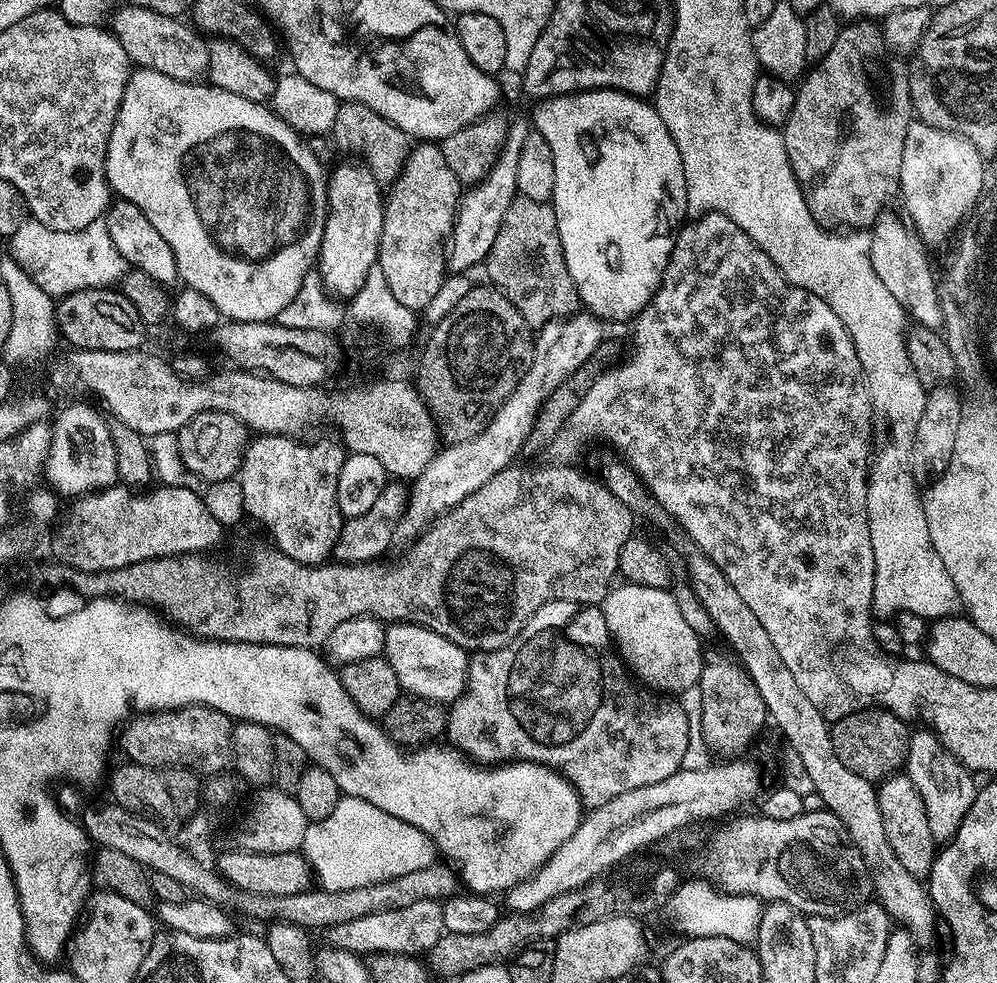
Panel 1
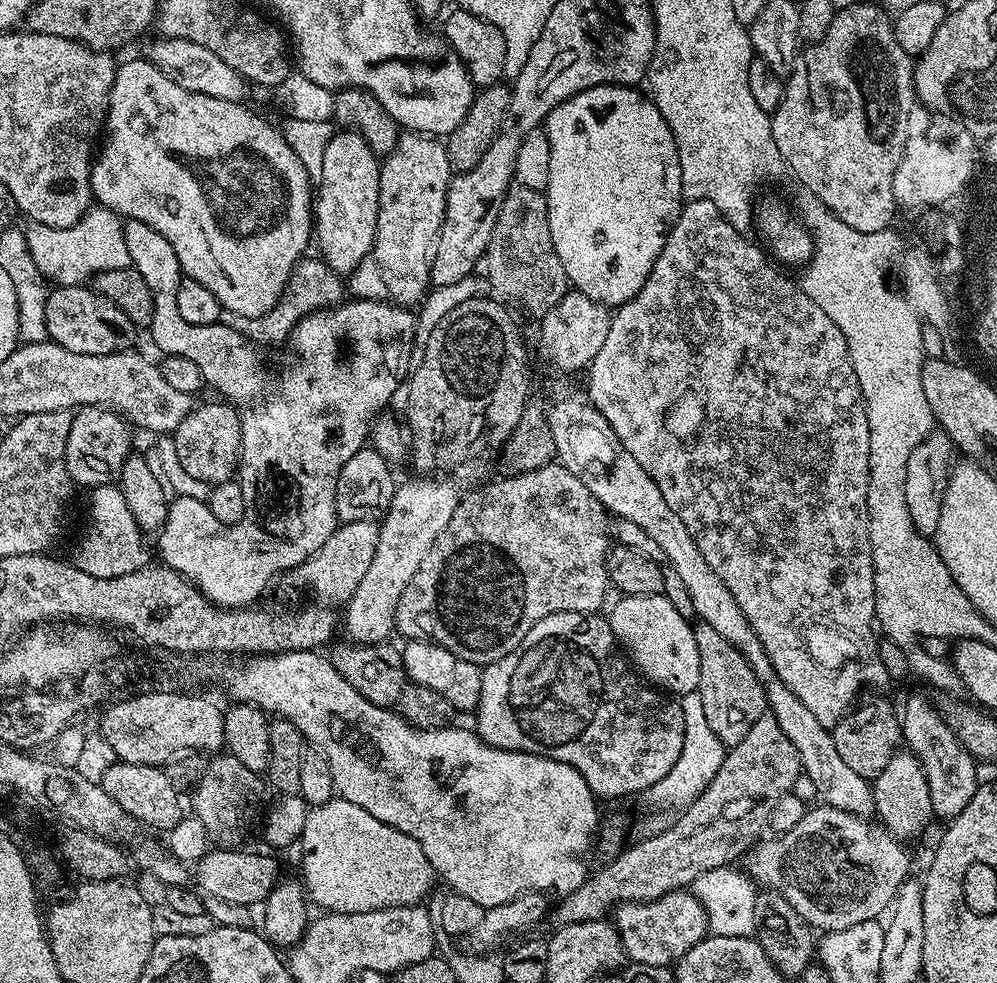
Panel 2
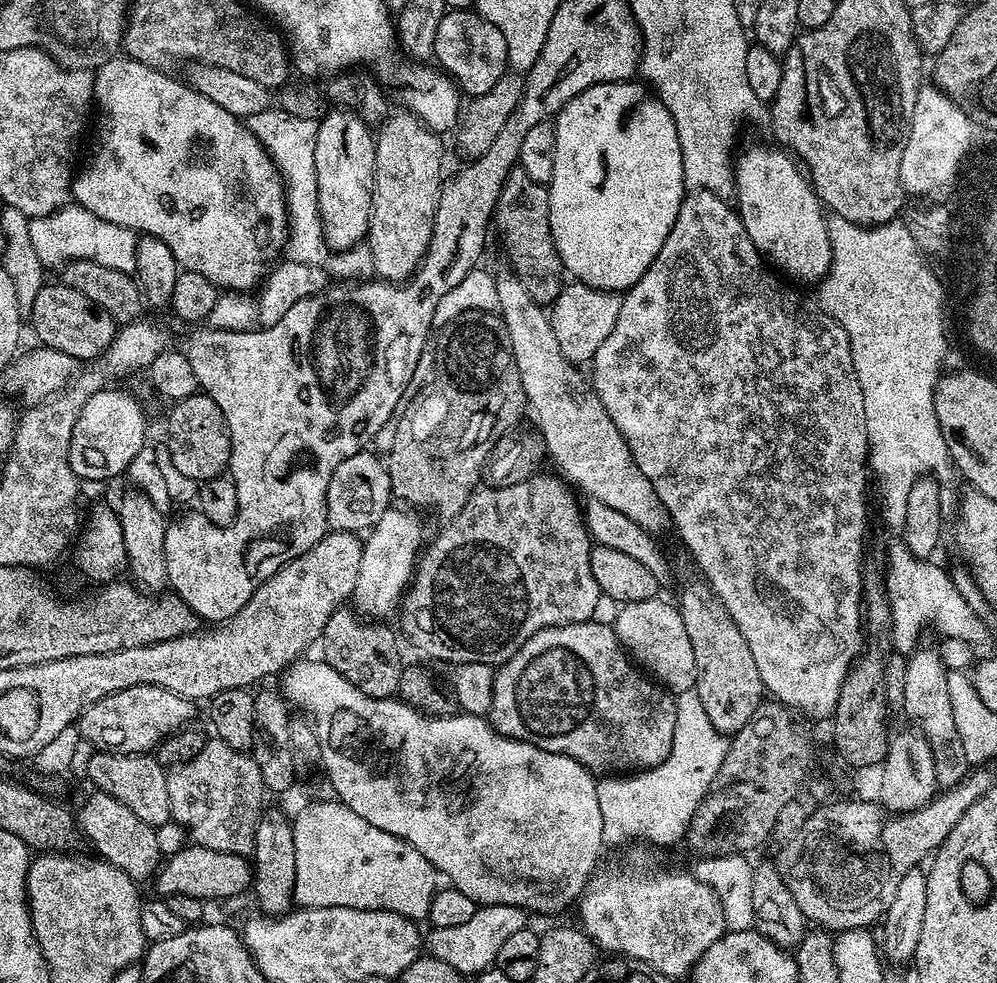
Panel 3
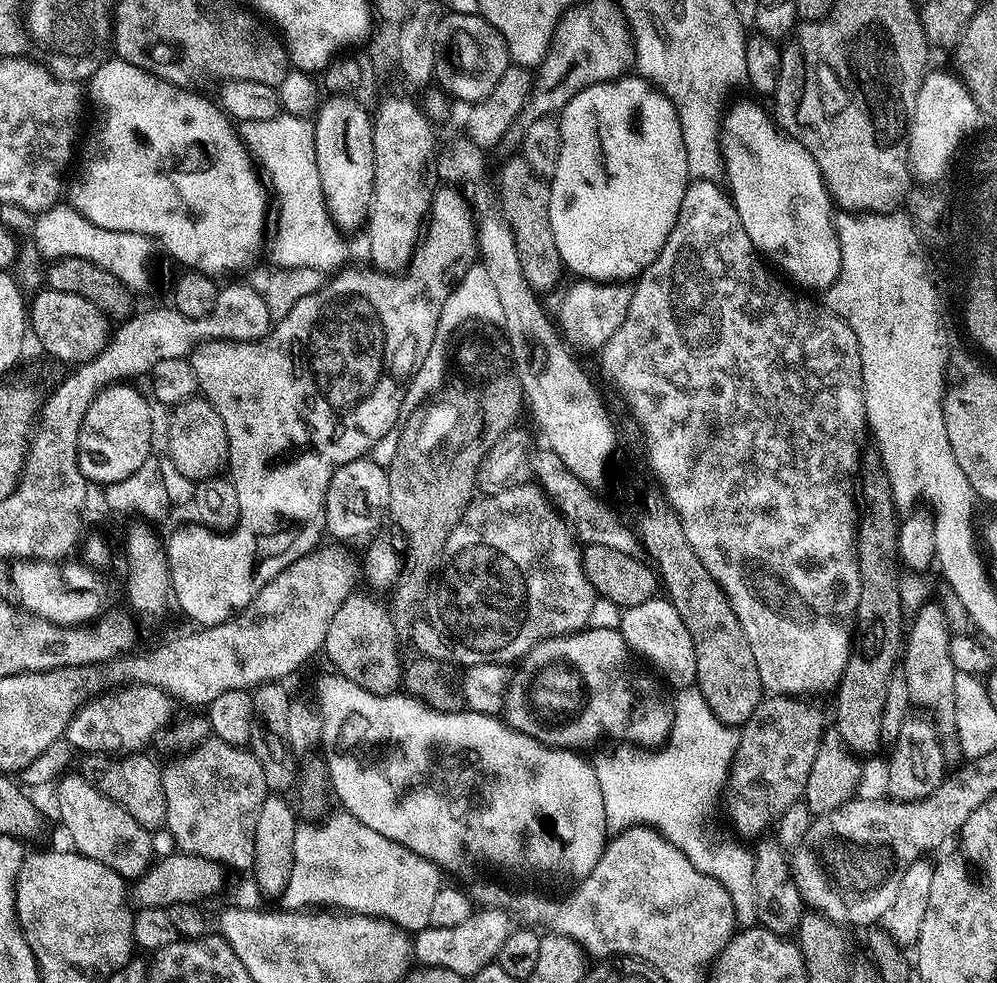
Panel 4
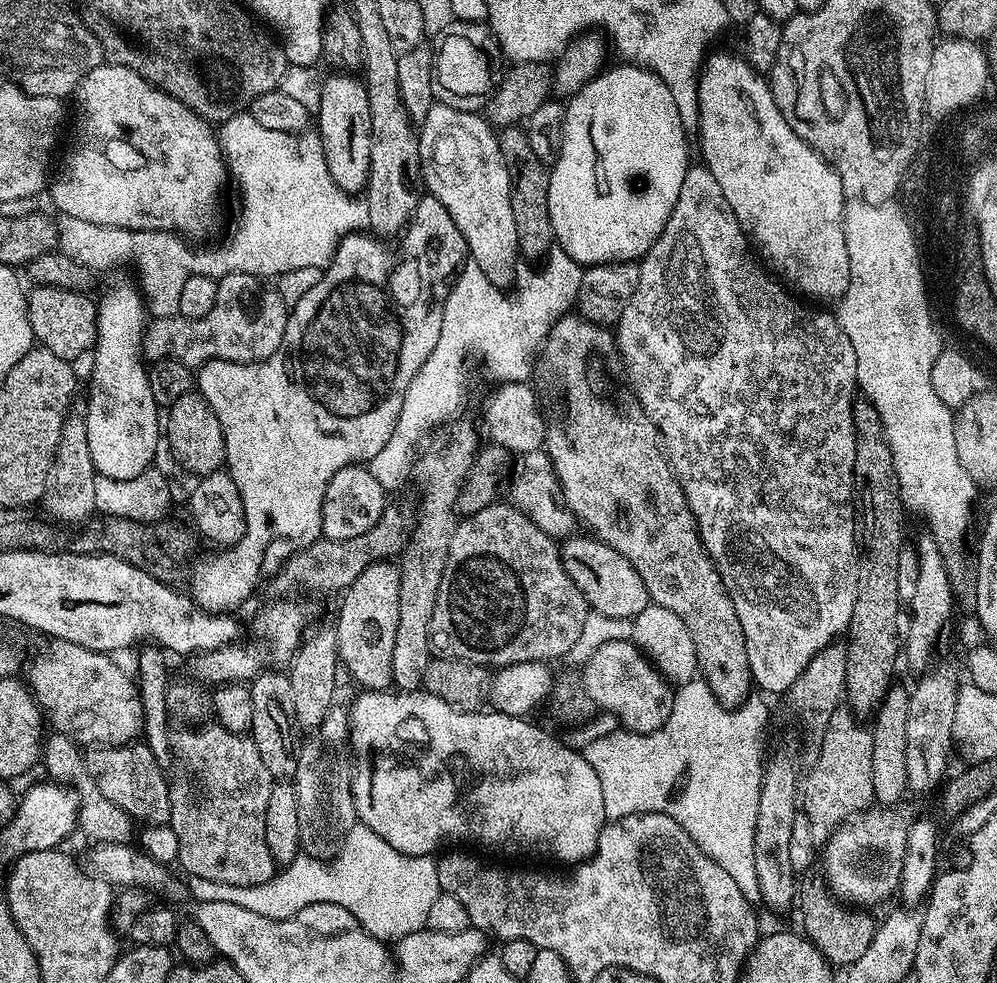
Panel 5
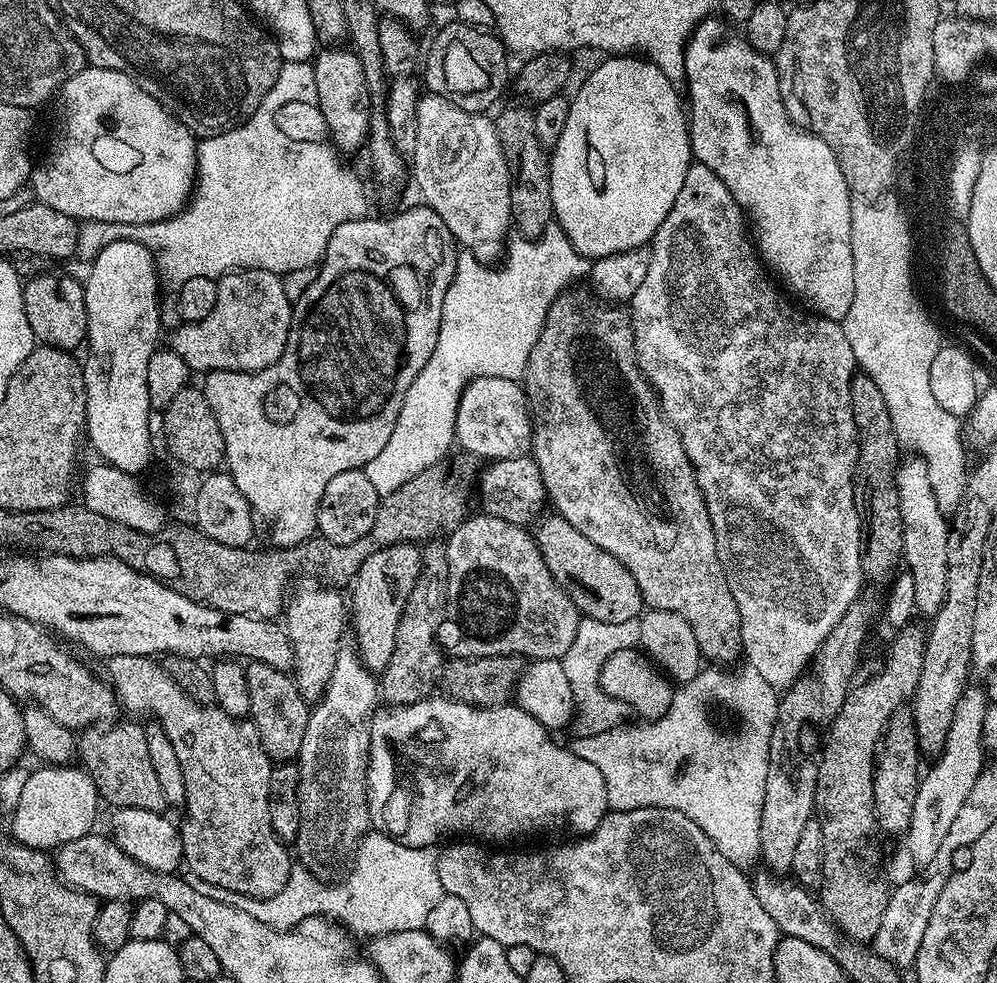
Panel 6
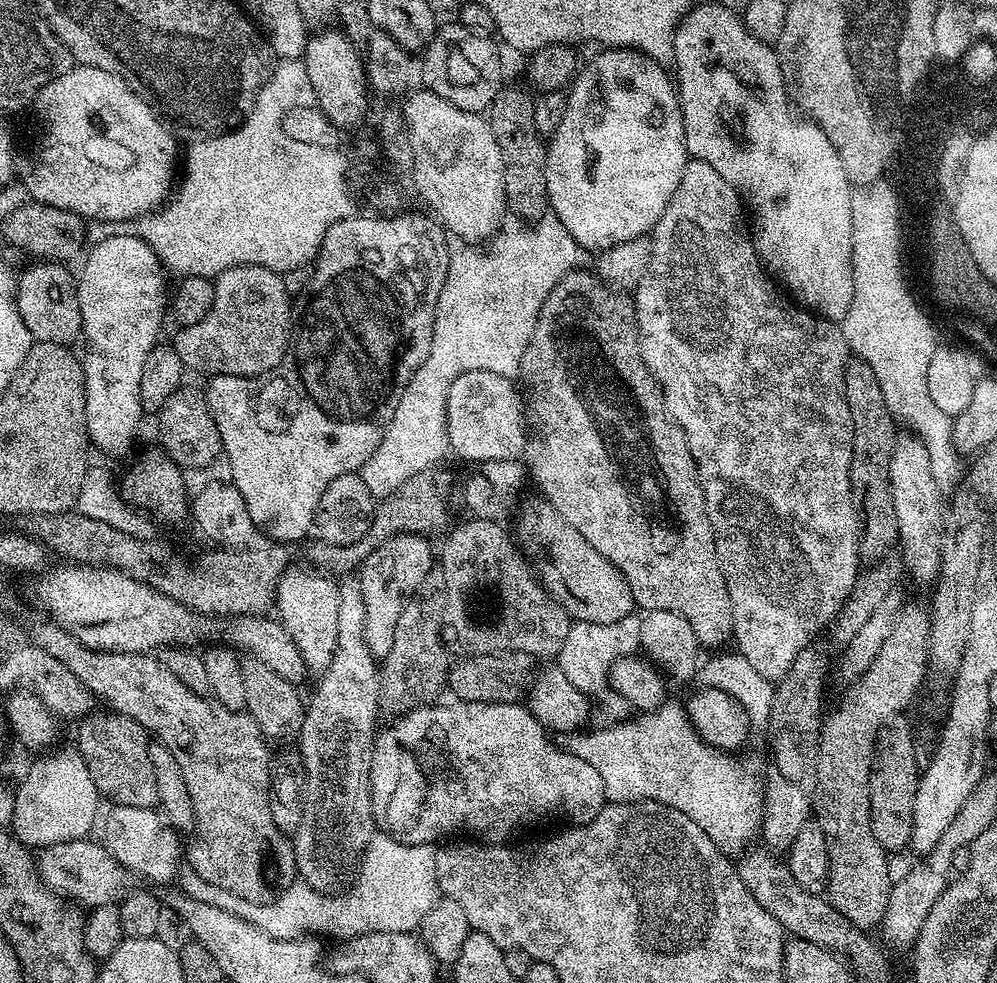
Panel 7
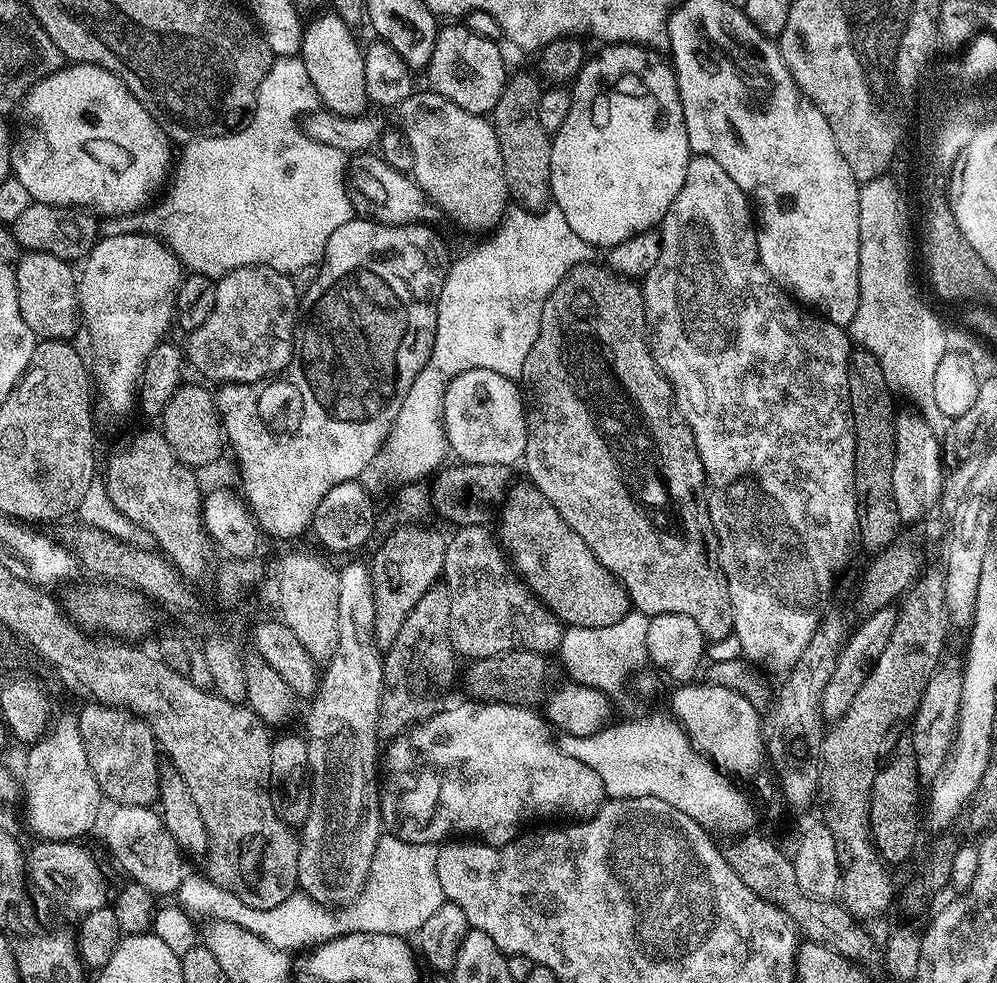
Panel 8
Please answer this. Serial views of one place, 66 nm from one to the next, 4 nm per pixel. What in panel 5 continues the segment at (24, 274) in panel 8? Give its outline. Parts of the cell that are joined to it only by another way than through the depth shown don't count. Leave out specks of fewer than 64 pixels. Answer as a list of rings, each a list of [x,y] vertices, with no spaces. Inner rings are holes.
[[[42,285],[33,287],[27,297],[30,330],[39,347],[69,362],[76,362],[84,351],[87,353],[93,347],[96,341],[97,301],[91,295]]]

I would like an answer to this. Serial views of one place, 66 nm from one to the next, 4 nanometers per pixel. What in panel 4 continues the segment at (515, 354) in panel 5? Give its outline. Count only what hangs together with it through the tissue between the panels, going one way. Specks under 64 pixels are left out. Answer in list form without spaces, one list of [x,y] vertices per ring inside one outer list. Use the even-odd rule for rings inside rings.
[[[476,262],[468,269],[466,275],[456,282],[456,287],[446,298],[446,306],[442,306],[442,318],[438,322],[438,330],[426,358],[414,373],[408,386],[404,390],[403,411],[408,414],[415,413],[425,402],[431,401],[444,384],[444,371],[450,368],[450,344],[448,339],[452,332],[456,332],[467,320],[496,320],[501,319],[502,302],[498,302],[498,294],[490,282],[490,274],[486,274],[484,265]]]

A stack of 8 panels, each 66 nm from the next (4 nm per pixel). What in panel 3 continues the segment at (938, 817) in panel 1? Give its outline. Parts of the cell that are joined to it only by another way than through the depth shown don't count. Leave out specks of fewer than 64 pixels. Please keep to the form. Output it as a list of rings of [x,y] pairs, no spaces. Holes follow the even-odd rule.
[[[920,646],[907,657],[906,682],[904,683],[903,715],[916,720],[915,727],[930,742],[934,754],[936,782],[941,789],[953,788],[964,777],[969,775],[970,765],[966,758],[962,738],[959,737],[957,723],[954,722],[953,707],[950,704],[950,693],[947,689],[949,668],[944,663],[941,653],[934,647]]]

